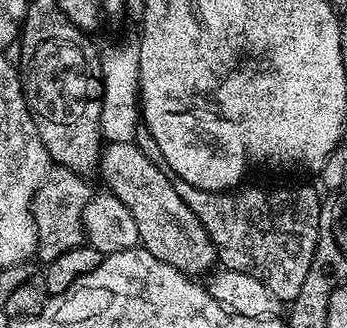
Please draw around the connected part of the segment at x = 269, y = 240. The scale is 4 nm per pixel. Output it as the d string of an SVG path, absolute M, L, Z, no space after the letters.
M175 181L175 190L181 199L193 211L215 244L215 256L218 264L224 269L241 271L245 275L253 275L261 279L269 291L281 303L290 303L297 299L301 292L301 283L305 283L305 275L309 275L309 267L313 263L313 255L319 238L319 206L321 193L311 185L295 185L292 189L275 189L266 193L263 189L236 188L234 191L210 193L204 189L193 187L184 181Z

